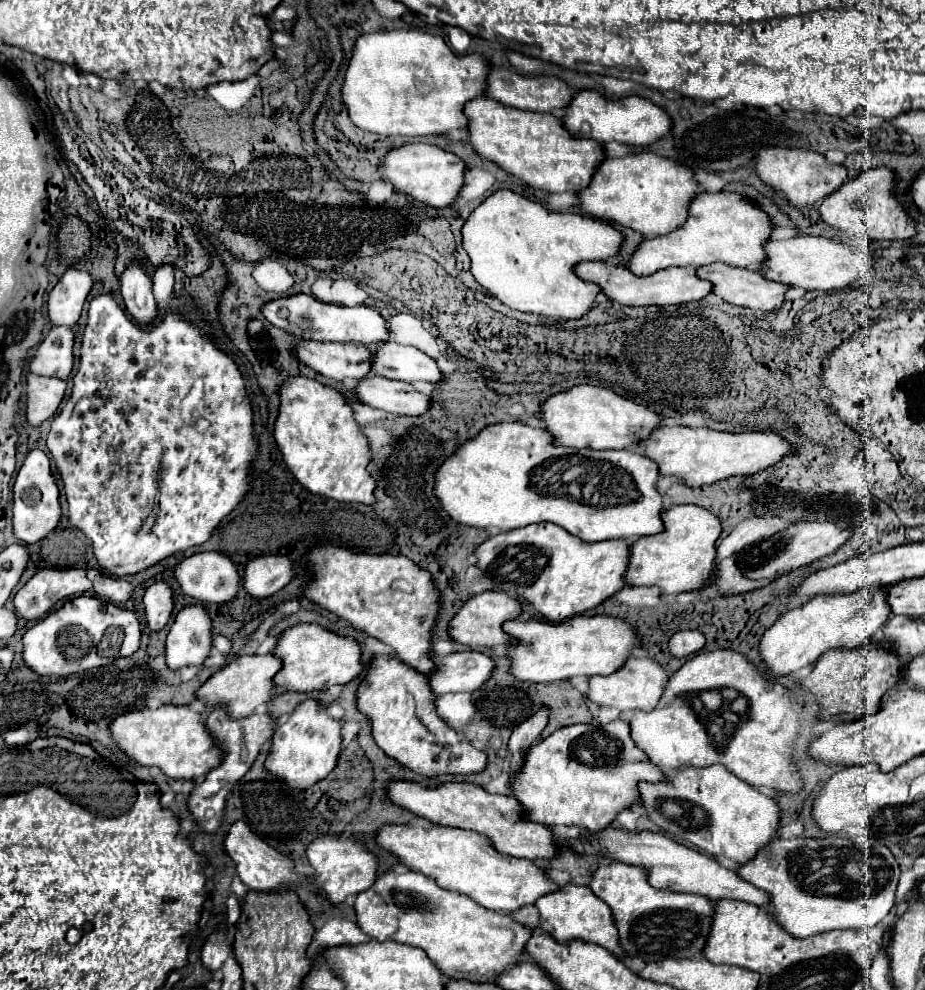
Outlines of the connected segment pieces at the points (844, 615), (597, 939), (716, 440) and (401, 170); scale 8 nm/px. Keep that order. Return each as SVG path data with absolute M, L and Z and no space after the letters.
M865 587L853 593L817 595L811 601L783 613L761 639L759 651L763 661L775 675L789 675L807 665L813 665L829 649L853 649L863 645L871 637L879 635L881 627L891 617L887 593L887 587Z
M565 885L557 893L549 893L537 899L537 909L541 913L541 929L547 931L555 941L561 941L561 945L567 945L573 939L579 939L585 943L601 945L615 957L627 957L627 953L619 945L617 927L613 923L613 913L609 905L605 905L589 887Z
M659 427L649 435L649 439L643 441L641 451L645 451L645 455L659 465L661 475L677 475L683 479L685 485L691 487L711 485L733 475L749 477L779 465L789 455L797 455L797 449L791 445L791 441L775 431L729 433L713 431L707 427Z
M425 143L403 145L399 149L389 151L383 161L383 167L385 167L383 179L391 181L397 191L411 195L419 201L425 201L433 207L449 207L457 201L459 191L463 187L465 171L467 171L467 165L461 157L445 149L439 149L435 145L425 145Z

